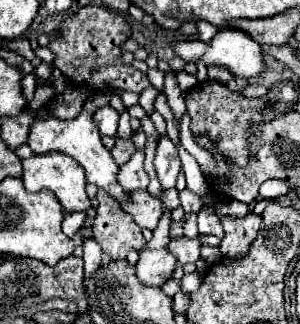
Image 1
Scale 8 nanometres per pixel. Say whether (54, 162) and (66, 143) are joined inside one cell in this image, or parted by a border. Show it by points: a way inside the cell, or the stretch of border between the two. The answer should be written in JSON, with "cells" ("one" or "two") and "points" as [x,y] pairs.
{"cells":"two","points":[[35,154],[60,152],[64,153],[64,155],[69,155],[81,168],[84,168],[87,182]]}

